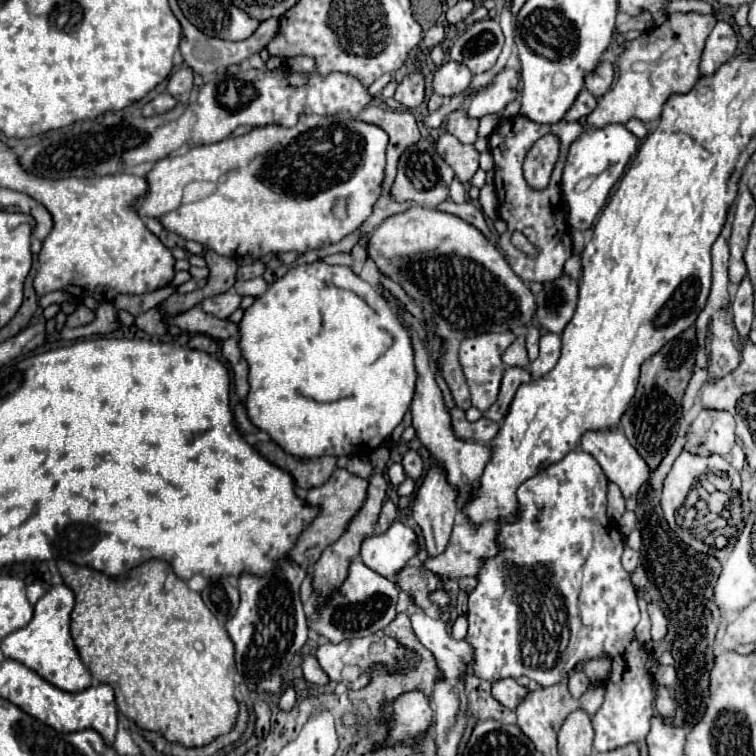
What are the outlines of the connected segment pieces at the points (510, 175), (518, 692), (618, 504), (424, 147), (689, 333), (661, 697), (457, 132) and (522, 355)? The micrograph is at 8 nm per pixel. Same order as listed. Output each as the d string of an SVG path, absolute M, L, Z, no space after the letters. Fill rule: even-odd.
M508 118L502 122L496 132L488 138L490 142L490 152L494 156L496 168L494 168L494 186L498 194L498 214L502 220L508 224L506 234L500 236L500 250L510 264L510 268L524 280L524 282L548 282L554 280L556 276L562 276L562 266L564 262L572 256L572 240L570 234L566 232L566 208L562 200L562 190L560 190L560 180L562 180L562 166L566 162L570 144L582 134L582 124L580 122L556 122L556 124L536 124L528 118ZM550 130L560 138L560 158L554 164L550 182L544 190L534 190L526 184L526 178L522 176L522 162L528 154L528 150L534 146L534 142L542 136L546 136ZM514 230L522 232L532 246L536 246L538 254L534 258L526 256L514 244L510 242Z
M504 678L492 684L492 696L506 708L514 710L516 704L528 694L528 688L520 686L514 678Z
M616 484L608 486L608 516L618 522L620 516L624 514L624 500L620 496L620 488L616 488Z
M420 140L404 150L398 160L398 174L390 188L390 194L396 202L416 202L426 208L436 208L440 202L448 198L448 186L454 178L454 170L442 160L436 152L434 144L428 140Z
M688 328L682 332L678 338L668 342L660 352L656 352L650 360L644 362L642 374L640 374L640 384L638 392L624 414L624 420L620 424L622 432L630 440L630 444L638 450L638 454L646 460L650 472L658 468L662 458L666 456L668 448L678 436L678 426L682 418L682 396L688 386L688 380L694 372L696 364L696 352L698 352L698 342L696 342L696 330Z
M656 686L656 712L662 716L662 718L672 718L674 716L674 710L676 710L676 704L674 700L670 698L668 690L664 686Z
M464 110L452 112L452 116L448 116L448 132L452 132L460 142L470 144L478 134L478 120L468 120Z
M518 336L508 348L506 352L502 354L502 362L506 366L520 366L520 368L528 368L530 360L528 360L528 354L526 354L526 348L524 348L524 340L526 336Z

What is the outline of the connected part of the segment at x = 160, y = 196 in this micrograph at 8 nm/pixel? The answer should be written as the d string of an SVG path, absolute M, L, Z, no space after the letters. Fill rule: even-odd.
M340 114L340 116L300 116L298 124L292 128L280 128L280 126L264 126L264 128L254 128L252 132L238 136L238 138L226 138L222 142L216 144L202 144L202 146L192 146L176 156L168 156L158 160L152 170L146 174L146 182L148 182L148 190L142 196L142 202L136 200L136 212L144 218L156 218L160 220L160 224L168 230L174 232L178 236L182 236L184 240L194 240L200 242L202 246L228 256L228 258L238 258L238 256L266 256L270 252L280 254L280 252L298 252L304 254L308 250L316 250L328 244L336 244L342 238L346 238L348 234L352 234L358 226L362 226L362 222L372 214L372 206L380 196L380 184L384 180L384 166L386 166L386 146L388 146L388 134L374 126L374 124L366 124L366 122L358 122L348 114ZM196 180L210 180L216 182L216 192L198 200L198 202L190 202L190 204L182 204L182 190L186 184L196 182Z

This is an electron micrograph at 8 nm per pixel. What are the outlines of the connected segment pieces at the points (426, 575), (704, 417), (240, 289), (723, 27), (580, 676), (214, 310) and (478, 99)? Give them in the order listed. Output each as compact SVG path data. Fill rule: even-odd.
M406 564L404 570L394 576L394 582L414 600L416 606L428 612L432 606L428 604L428 588L436 588L436 584L440 584L440 578L426 568L420 568L418 564Z
M708 412L700 414L686 426L684 450L698 456L726 456L734 448L734 416L728 412Z
M252 278L252 280L246 280L246 282L234 284L234 290L240 296L260 296L260 294L266 292L266 288L268 288L268 284L264 282L264 278Z
M716 22L714 30L710 32L702 60L700 60L700 76L712 76L722 64L726 64L736 52L736 32L730 22Z
M576 670L576 672L570 676L570 680L568 680L570 696L578 700L578 698L584 694L584 690L588 688L588 684L590 684L590 680L586 678L586 674L584 674L582 670Z
M224 292L224 294L202 300L202 310L220 318L220 320L226 320L238 306L240 306L240 296L236 292L234 294Z
M504 68L494 80L492 88L484 88L484 92L478 92L468 108L466 114L470 118L484 118L488 114L500 114L512 100L518 98L518 74L512 68Z

